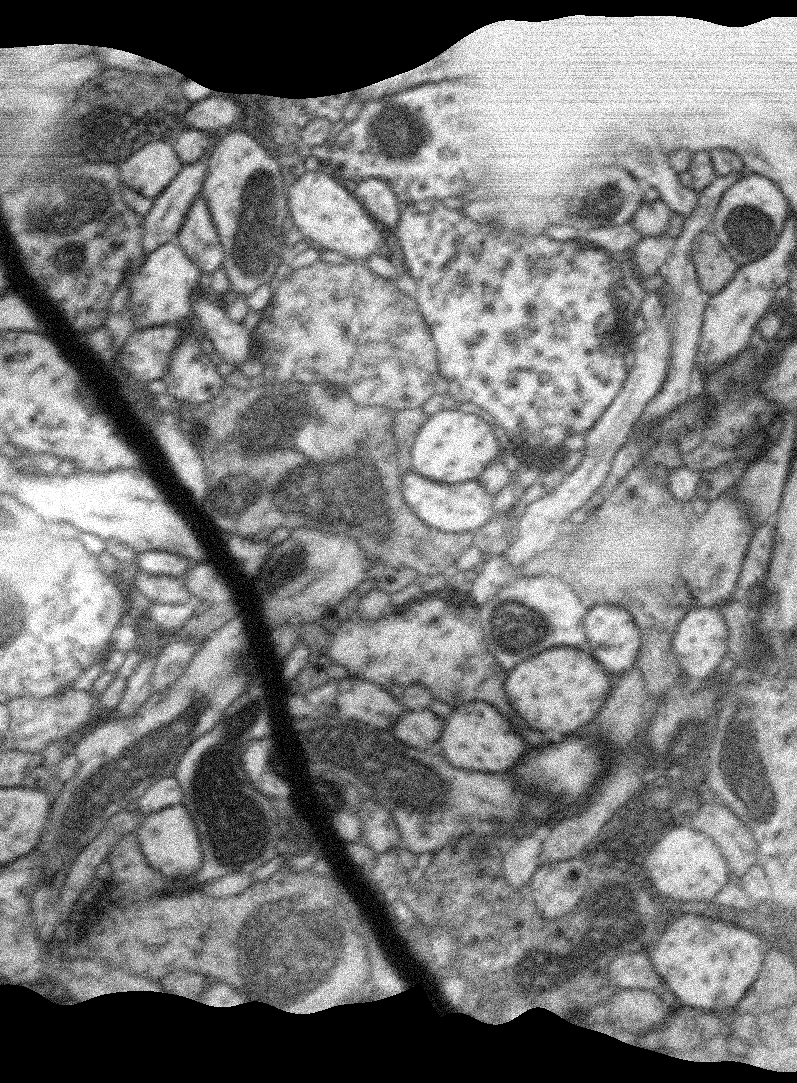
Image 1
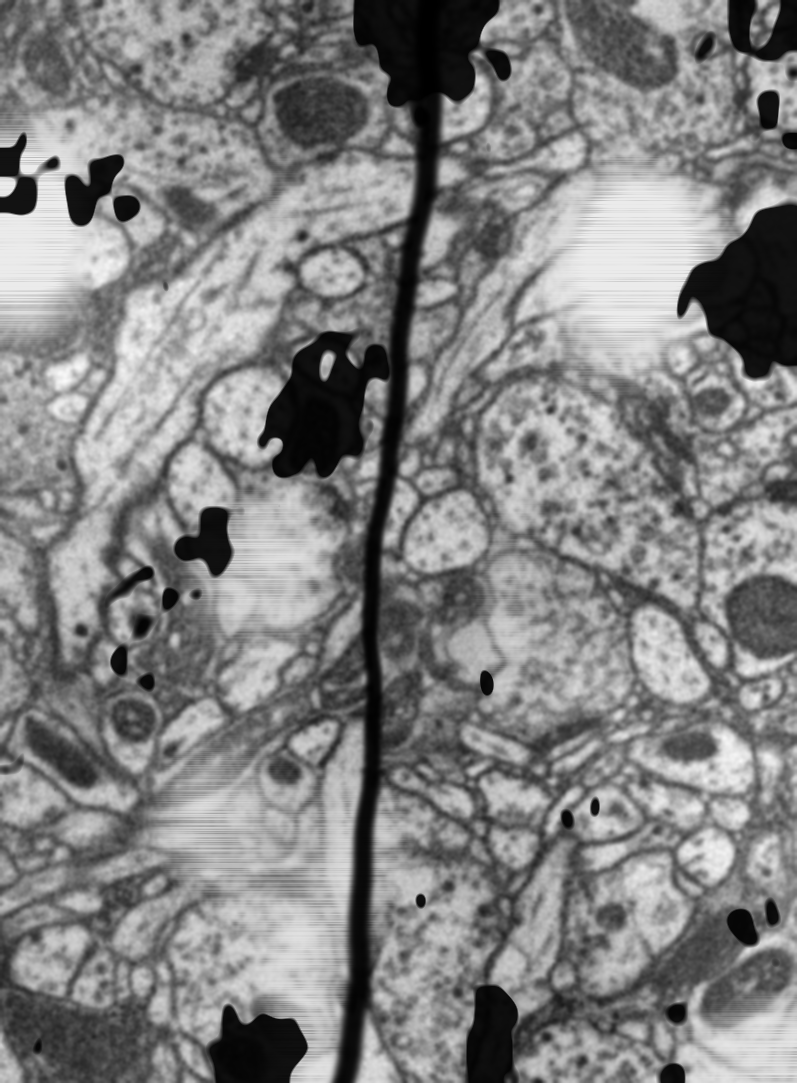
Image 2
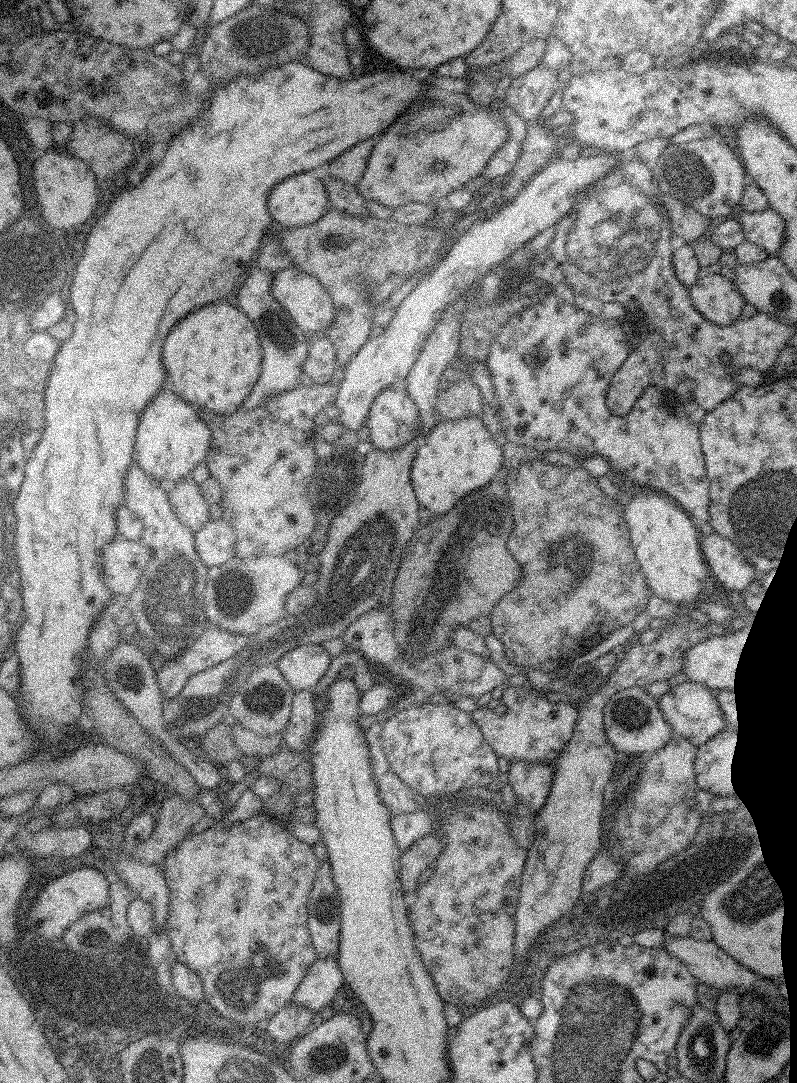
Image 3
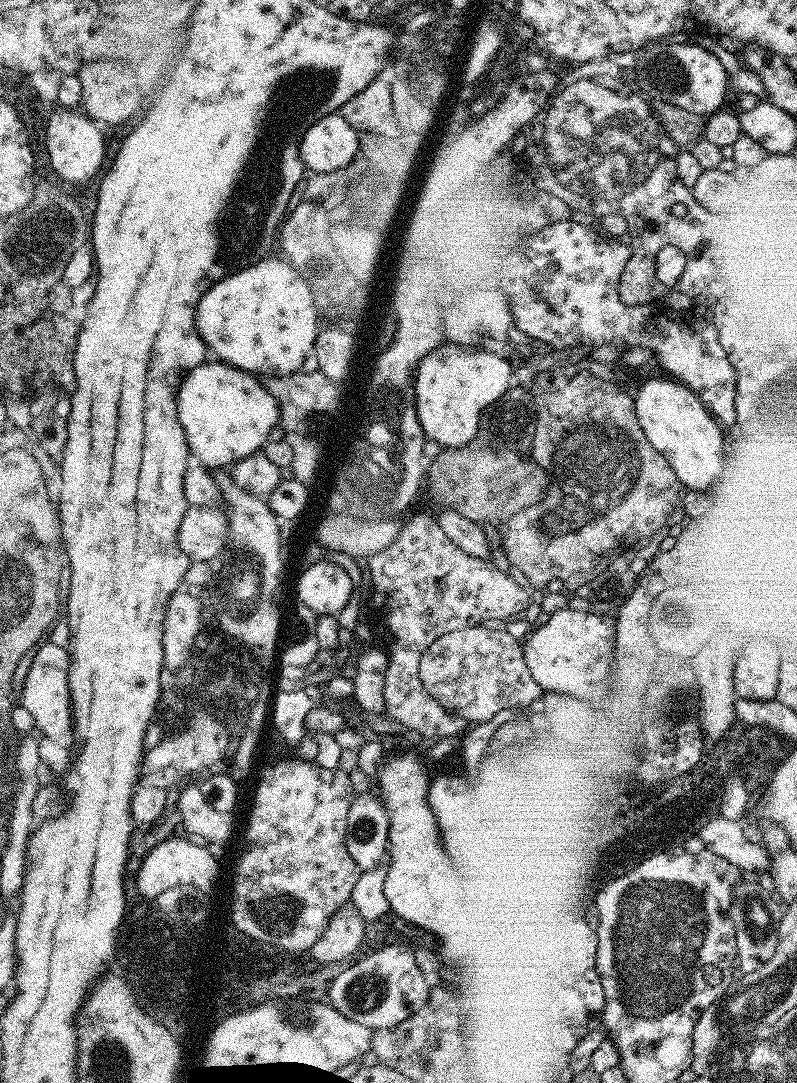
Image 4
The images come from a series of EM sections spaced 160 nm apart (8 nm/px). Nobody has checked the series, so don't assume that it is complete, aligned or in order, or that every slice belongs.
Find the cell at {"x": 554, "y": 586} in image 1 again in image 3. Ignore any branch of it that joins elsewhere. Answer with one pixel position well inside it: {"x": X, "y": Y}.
{"x": 283, "y": 344}

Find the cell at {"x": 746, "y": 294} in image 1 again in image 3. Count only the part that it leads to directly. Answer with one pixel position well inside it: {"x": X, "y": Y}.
{"x": 383, "y": 362}

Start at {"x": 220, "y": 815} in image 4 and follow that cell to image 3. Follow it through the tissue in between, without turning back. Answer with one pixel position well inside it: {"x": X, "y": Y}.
{"x": 149, "y": 883}

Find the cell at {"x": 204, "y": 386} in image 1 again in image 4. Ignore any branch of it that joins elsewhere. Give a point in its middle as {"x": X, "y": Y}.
{"x": 572, "y": 654}

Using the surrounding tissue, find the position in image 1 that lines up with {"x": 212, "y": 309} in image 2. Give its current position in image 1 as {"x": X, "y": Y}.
{"x": 649, "y": 737}

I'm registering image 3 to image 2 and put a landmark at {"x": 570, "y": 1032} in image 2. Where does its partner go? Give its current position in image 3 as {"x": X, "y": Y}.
{"x": 598, "y": 946}

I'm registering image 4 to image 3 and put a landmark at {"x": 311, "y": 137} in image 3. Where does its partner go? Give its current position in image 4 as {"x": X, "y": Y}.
{"x": 326, "y": 81}

